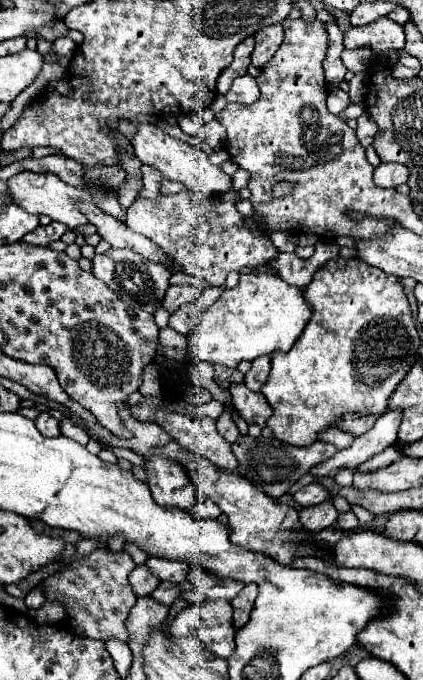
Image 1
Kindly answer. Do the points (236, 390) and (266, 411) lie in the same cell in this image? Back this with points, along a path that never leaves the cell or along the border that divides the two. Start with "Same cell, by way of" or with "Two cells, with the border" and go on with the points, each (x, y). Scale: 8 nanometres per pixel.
Same cell, by way of (244, 406)

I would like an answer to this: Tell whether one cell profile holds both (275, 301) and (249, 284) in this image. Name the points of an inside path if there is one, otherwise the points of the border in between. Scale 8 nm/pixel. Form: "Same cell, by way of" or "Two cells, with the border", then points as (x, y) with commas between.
Same cell, by way of (245, 296)

